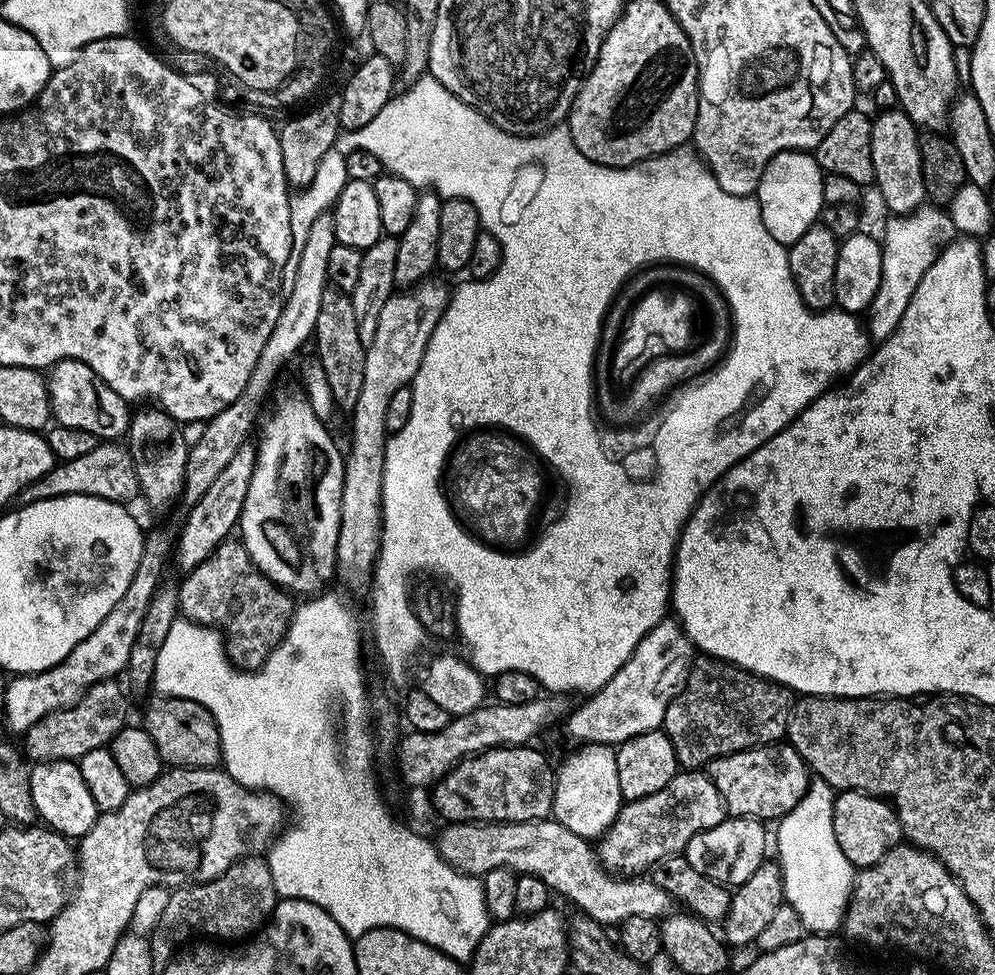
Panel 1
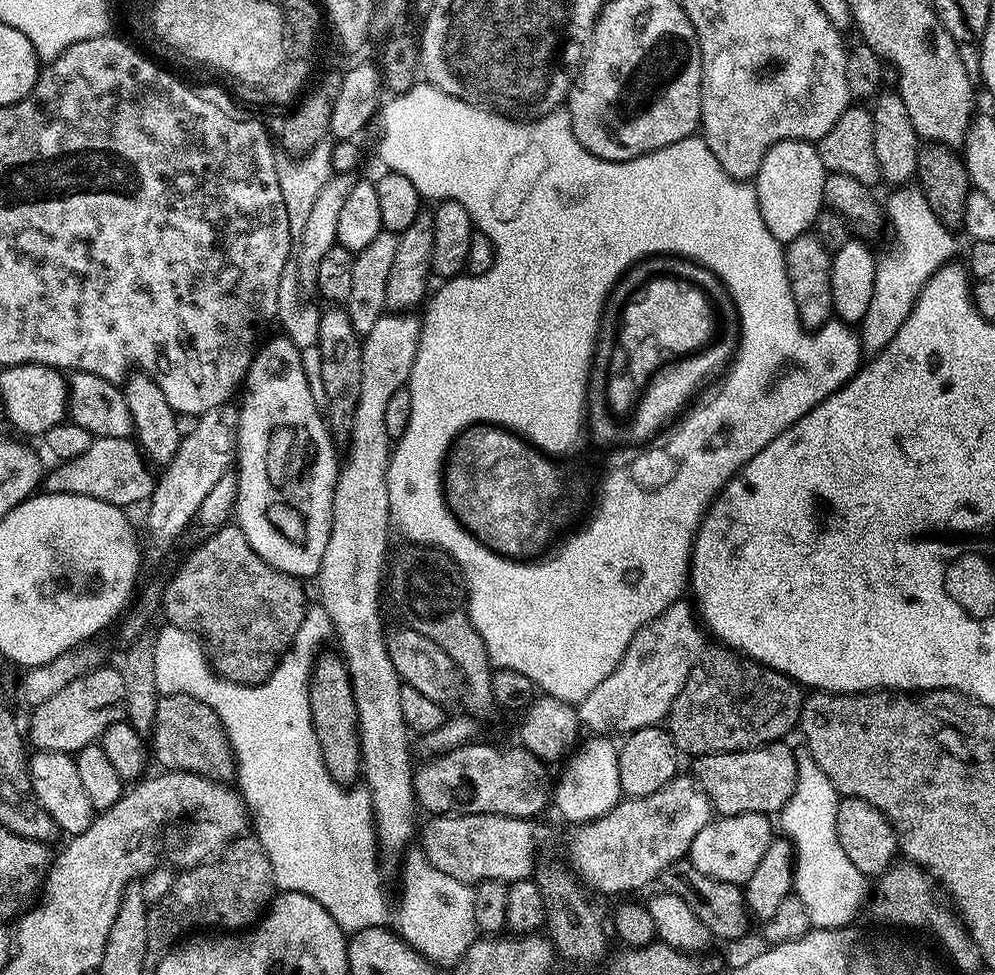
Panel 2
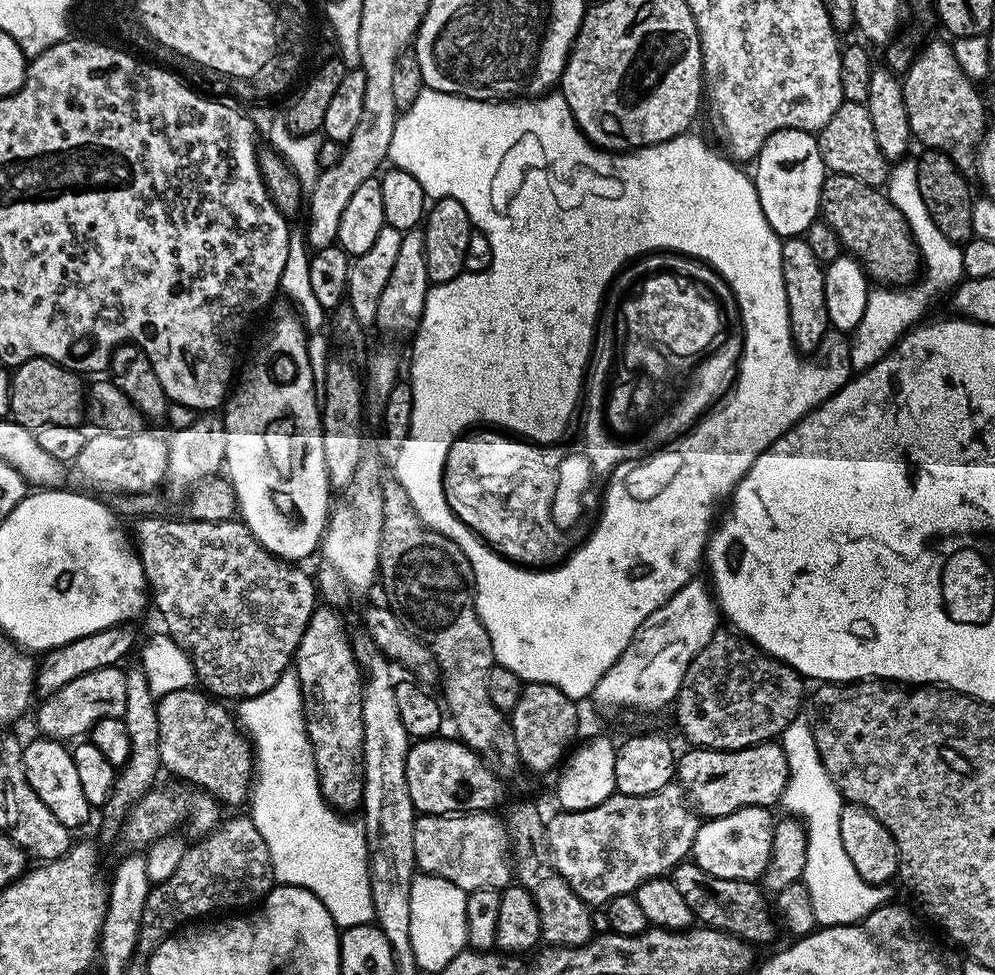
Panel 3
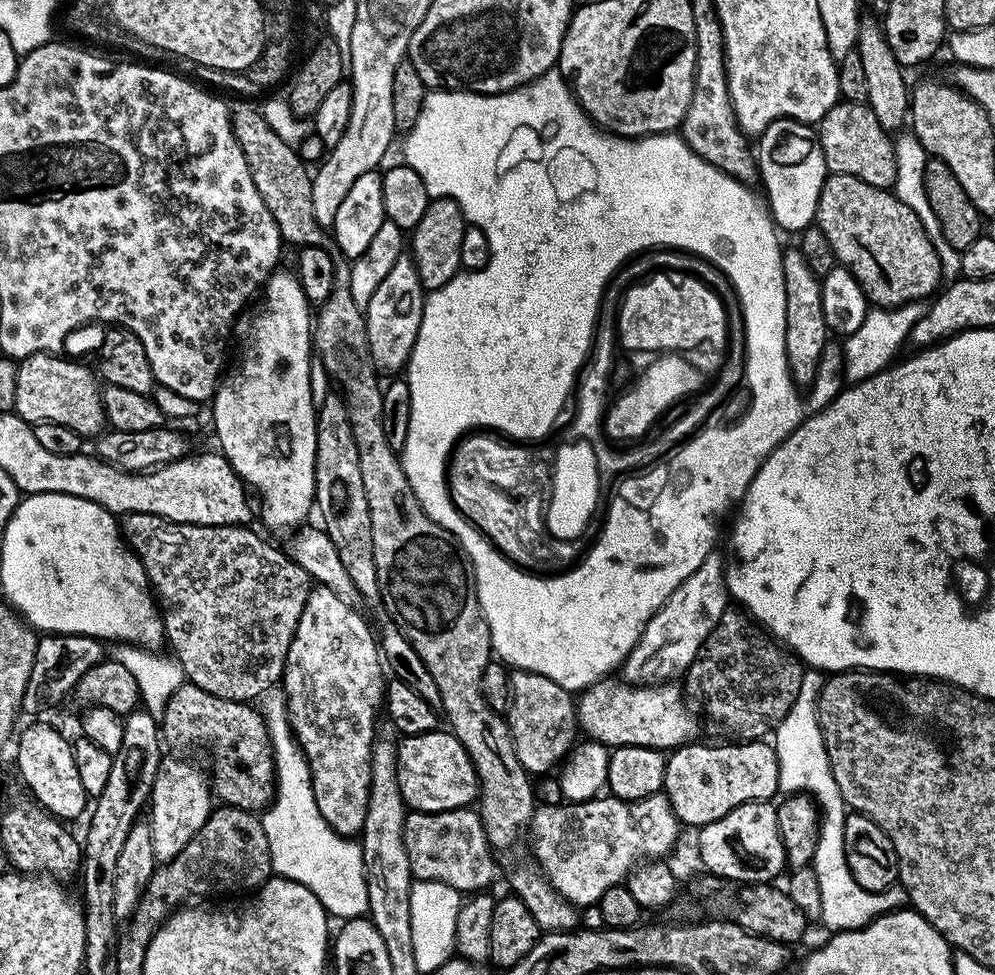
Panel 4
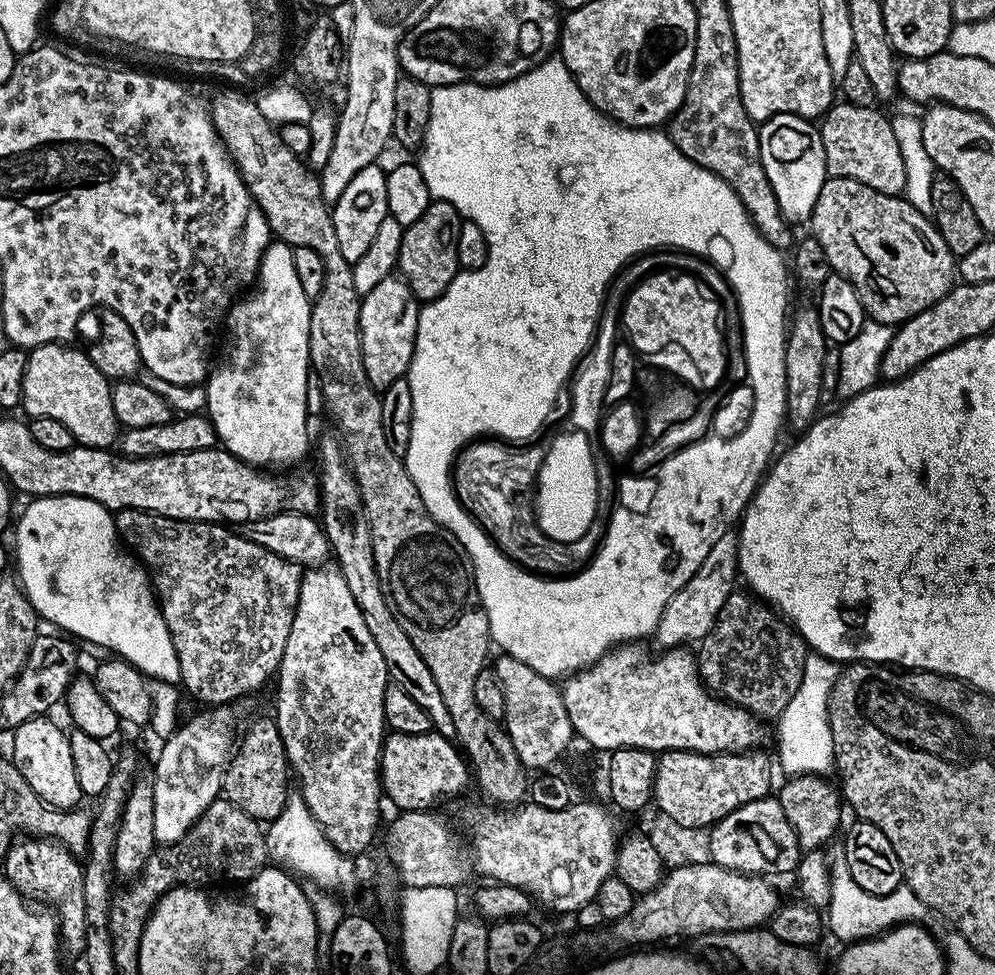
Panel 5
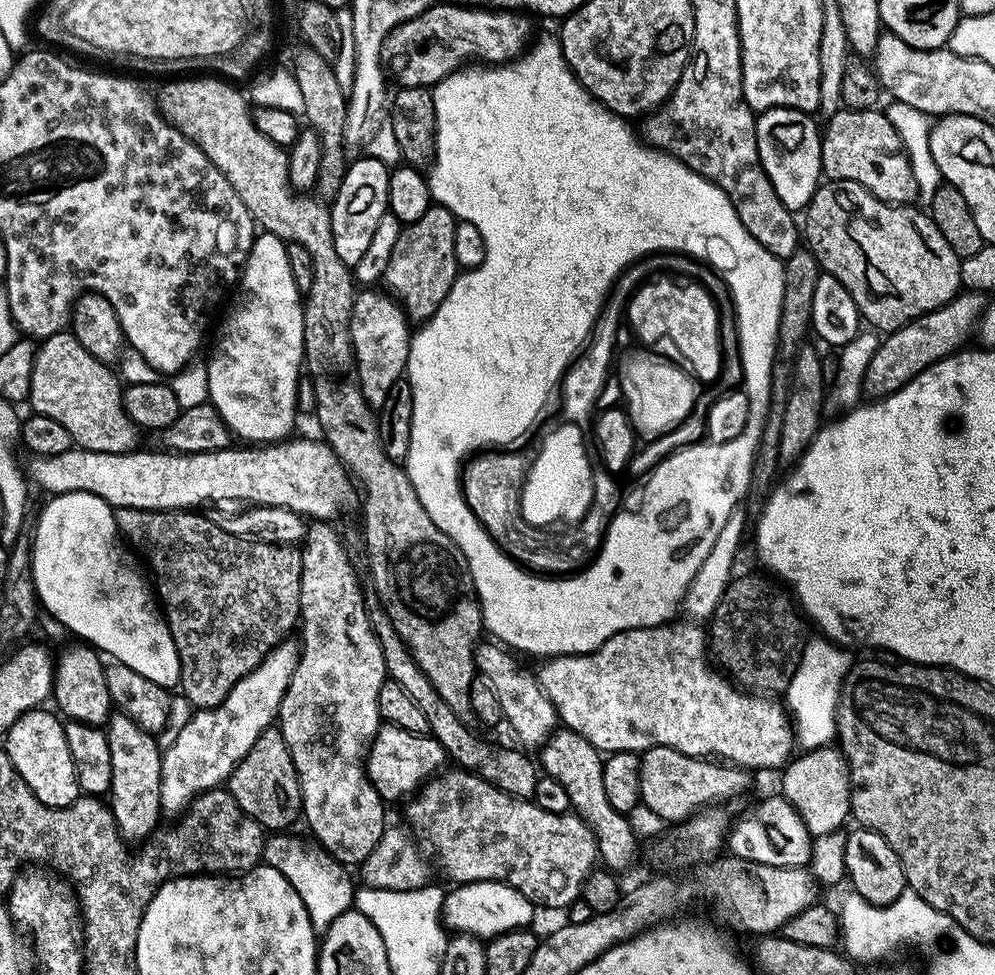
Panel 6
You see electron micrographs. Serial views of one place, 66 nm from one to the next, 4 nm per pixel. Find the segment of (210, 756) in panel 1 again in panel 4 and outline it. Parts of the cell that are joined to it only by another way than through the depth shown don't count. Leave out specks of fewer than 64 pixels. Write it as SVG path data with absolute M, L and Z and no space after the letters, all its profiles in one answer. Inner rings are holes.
M183 683L177 686L174 694L170 694L164 703L164 711L158 723L162 729L162 740L172 748L184 748L188 740L212 740L212 772L210 768L210 787L217 801L229 808L241 808L247 812L259 813L268 808L276 795L276 768L272 754L272 742L268 738L268 725L264 717L256 712L251 703L238 700L218 698L214 694L206 694L198 686Z

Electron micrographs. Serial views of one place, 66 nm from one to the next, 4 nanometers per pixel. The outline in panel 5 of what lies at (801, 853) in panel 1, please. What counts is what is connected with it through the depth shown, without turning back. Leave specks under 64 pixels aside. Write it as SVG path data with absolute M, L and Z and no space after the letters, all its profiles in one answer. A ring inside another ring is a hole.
M815 654L805 655L802 682L798 690L794 690L794 698L790 698L790 703L786 710L782 710L775 725L776 736L780 739L776 748L780 751L780 768L785 772L783 774L785 777L824 776L828 771L830 773L833 771L836 759L834 738L830 734L828 721L828 699L841 671L841 665L837 661ZM836 846L836 849L830 852L830 867L832 885L830 886L830 902L826 909L826 928L838 939L844 940L843 942L867 940L869 937L878 936L881 932L896 927L897 924L920 922L923 921L923 916L929 915L926 905L906 883L901 882L885 896L875 896L862 890L862 886L858 886L858 882L850 878L843 847Z

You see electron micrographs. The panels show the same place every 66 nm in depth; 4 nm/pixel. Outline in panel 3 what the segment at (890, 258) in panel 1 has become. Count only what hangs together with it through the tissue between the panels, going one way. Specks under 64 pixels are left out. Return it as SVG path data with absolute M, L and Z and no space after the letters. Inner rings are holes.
M905 158L891 165L886 195L891 204L898 206L902 218L906 218L912 237L916 240L916 248L920 252L922 271L915 277L911 286L876 286L869 291L862 322L858 322L847 341L848 364L856 374L873 368L894 345L900 343L904 335L921 323L932 304L932 299L939 292L947 293L965 279L961 245L950 242L950 238L946 238L946 234L942 234L938 226L934 226L930 210L926 210L926 202L922 202L922 193L918 191L915 159Z

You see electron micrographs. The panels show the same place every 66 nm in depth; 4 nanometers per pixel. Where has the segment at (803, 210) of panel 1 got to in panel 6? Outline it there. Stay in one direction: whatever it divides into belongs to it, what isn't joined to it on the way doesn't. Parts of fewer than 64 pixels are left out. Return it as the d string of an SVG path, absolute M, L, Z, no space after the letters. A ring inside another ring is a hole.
M767 108L756 117L756 137L758 138L758 154L770 182L774 182L774 190L778 190L778 198L792 211L799 213L807 208L812 201L812 195L822 183L820 171L820 137L821 129L816 128L813 117L807 112L800 112L797 108Z

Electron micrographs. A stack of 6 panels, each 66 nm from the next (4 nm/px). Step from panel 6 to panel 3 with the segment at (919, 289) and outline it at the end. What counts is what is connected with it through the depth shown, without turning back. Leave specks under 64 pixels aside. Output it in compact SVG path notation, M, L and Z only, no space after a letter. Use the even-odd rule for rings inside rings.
M846 174L825 175L820 195L820 216L832 227L834 234L838 234L843 251L855 256L873 281L884 286L904 286L921 271L920 252L906 218L902 218L898 206L891 204L881 189L872 188L866 182L858 182L858 178L850 178Z

